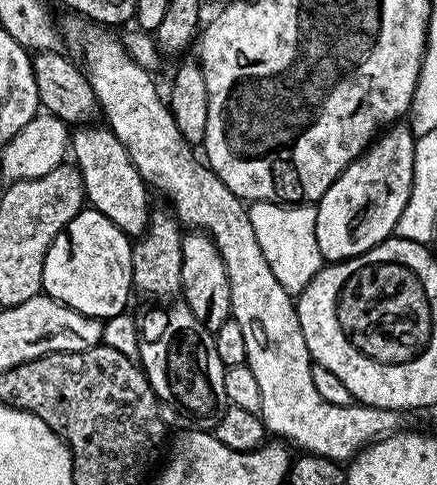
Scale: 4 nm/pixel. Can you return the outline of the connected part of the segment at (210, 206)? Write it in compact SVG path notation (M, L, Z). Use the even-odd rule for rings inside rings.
M102 27L88 28L79 35L78 45L86 49L84 72L92 83L101 116L106 116L105 124L116 135L116 139L124 143L124 151L128 151L136 171L140 171L147 186L152 187L155 194L163 193L170 200L169 208L178 218L178 224L190 231L205 231L220 251L220 259L224 259L230 288L230 315L232 320L240 323L240 331L244 331L244 344L248 346L245 365L252 371L252 375L256 375L256 384L260 387L262 424L273 436L274 433L278 436L275 438L291 446L299 445L299 450L324 455L339 463L349 462L374 441L399 432L403 428L403 414L399 410L357 403L333 405L317 393L316 386L312 384L312 358L308 343L304 343L304 331L300 331L295 298L282 286L280 279L272 275L272 267L268 267L268 259L264 259L264 251L260 251L260 243L256 243L256 231L252 231L249 208L241 197L224 187L222 180L210 170L205 160L200 159L199 154L198 157L194 154L197 152L184 139L184 135L180 135L180 127L176 127L176 119L172 119L169 104L163 94L162 97L158 94L158 85L150 78L151 70L136 64L126 52L123 42L119 38L117 41L110 34L113 32Z

